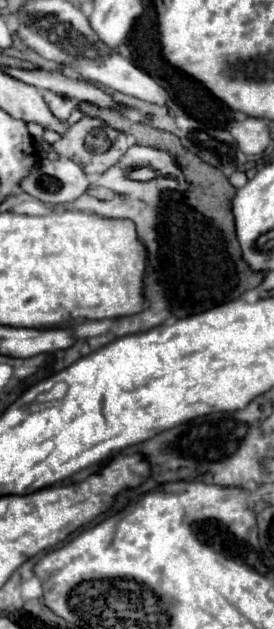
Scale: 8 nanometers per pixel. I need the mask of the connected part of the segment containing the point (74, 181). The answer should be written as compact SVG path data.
M60 158L54 162L42 160L30 172L28 180L20 184L22 192L48 204L74 202L88 190L88 186L88 176L78 164L68 158Z

